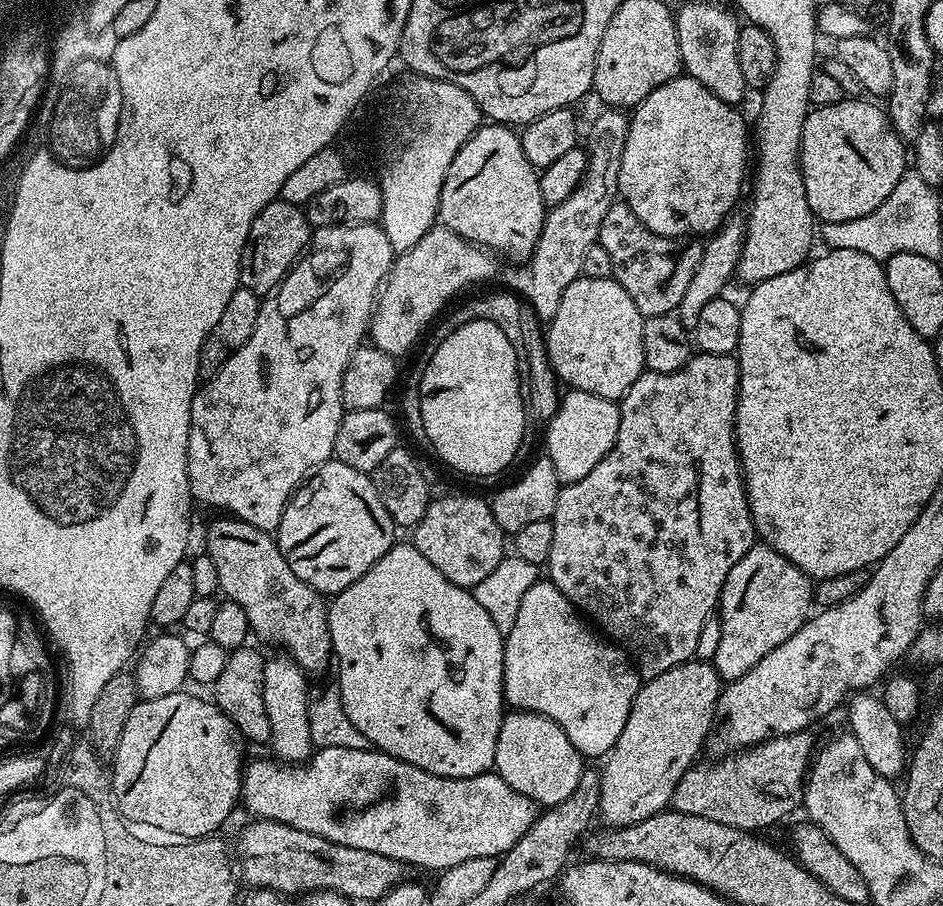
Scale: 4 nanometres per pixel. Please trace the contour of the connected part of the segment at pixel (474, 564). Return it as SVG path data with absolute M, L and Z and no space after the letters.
M444 496L441 500L433 499L426 514L422 514L422 522L416 524L410 540L422 554L422 558L427 558L430 566L434 566L434 570L441 572L459 588L469 590L475 588L478 582L482 582L482 578L486 578L486 574L490 574L490 570L494 570L494 566L498 566L498 562L502 562L506 555L506 534L494 518L491 503L487 499L479 500L476 496Z

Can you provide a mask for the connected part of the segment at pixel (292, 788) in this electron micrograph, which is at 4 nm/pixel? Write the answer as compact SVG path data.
M330 746L313 751L307 762L293 764L281 762L275 758L267 759L249 759L242 773L242 804L243 807L245 804L253 812L251 814L253 817L261 820L277 820L283 824L294 826L298 830L306 830L310 834L326 838L330 842L354 846L358 850L374 850L374 854L386 854L386 858L394 858L405 866L417 864L420 868L443 870L450 866L458 866L458 862L467 862L469 858L486 858L487 856L499 858L512 849L514 842L518 842L518 838L522 838L522 834L526 834L526 830L530 830L530 826L538 815L538 806L534 801L526 798L526 794L518 794L518 790L511 788L501 776L497 776L492 770L470 778L446 778L438 774L430 774L418 766L410 766L390 754L373 750L371 747L339 748L338 746Z

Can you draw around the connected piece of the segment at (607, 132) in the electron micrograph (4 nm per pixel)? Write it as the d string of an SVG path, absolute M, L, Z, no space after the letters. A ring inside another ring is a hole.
M605 107L600 111L604 112L597 114L596 121L593 122L592 129L588 132L586 174L578 186L578 190L574 190L574 194L570 194L570 198L566 198L566 202L547 209L542 234L538 238L536 249L532 251L531 260L526 264L528 277L524 280L522 296L531 315L533 312L541 322L552 320L554 314L558 314L558 305L562 302L562 294L566 294L566 286L570 286L570 282L580 279L582 275L580 267L586 250L590 250L590 246L599 241L602 218L606 218L606 210L610 210L610 206L617 203L618 200L618 169L622 167L622 150L626 150L629 117L618 108Z

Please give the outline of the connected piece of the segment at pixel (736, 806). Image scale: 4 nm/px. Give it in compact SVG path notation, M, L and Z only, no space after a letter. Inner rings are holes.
M805 730L802 732L795 732L789 736L775 736L772 740L763 740L761 744L754 744L739 752L733 752L723 758L713 759L711 761L713 764L697 763L695 766L689 768L688 772L685 773L679 782L677 782L670 803L671 807L682 814L694 814L698 818L710 818L710 822L722 822L722 826L734 826L738 830L751 832L753 834L759 833L761 831L759 828L768 828L771 824L776 824L779 820L786 819L795 808L799 809L801 807L804 799L804 782L810 767L810 757L814 752L814 744L812 748L812 736L810 733L811 731Z

